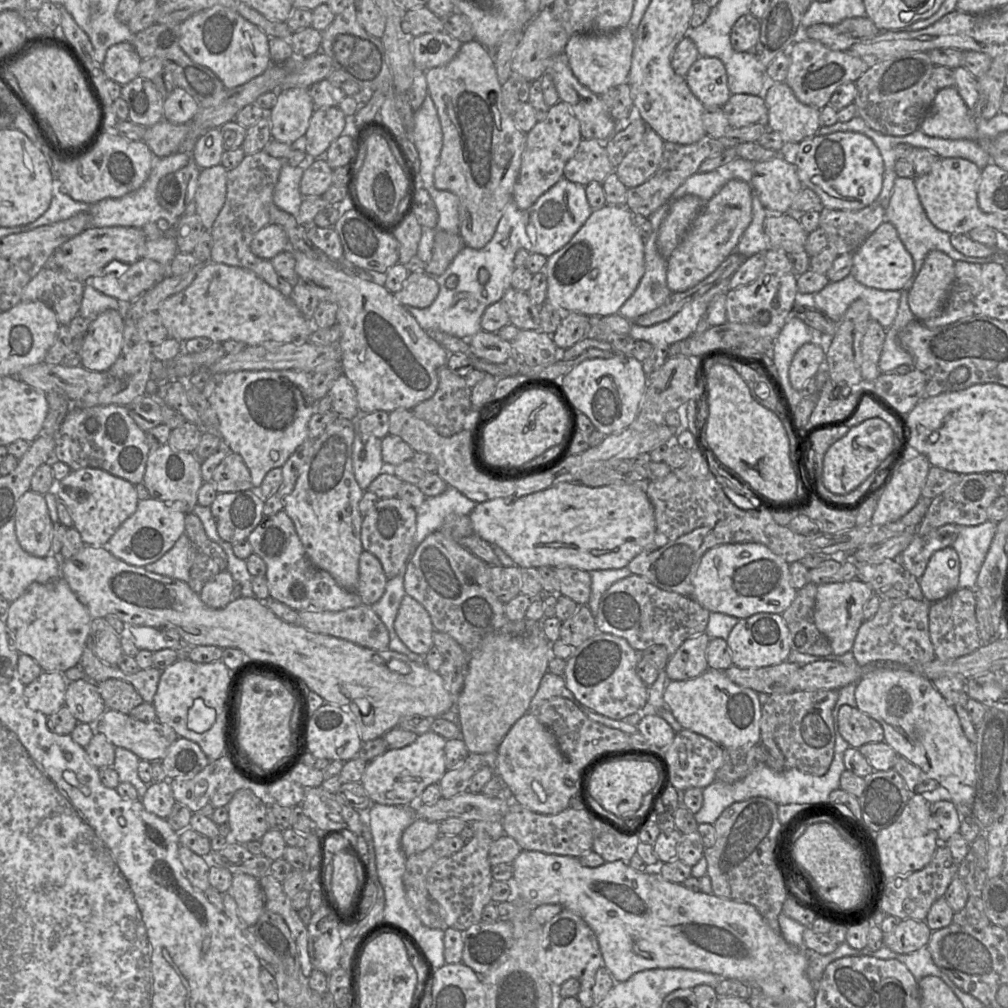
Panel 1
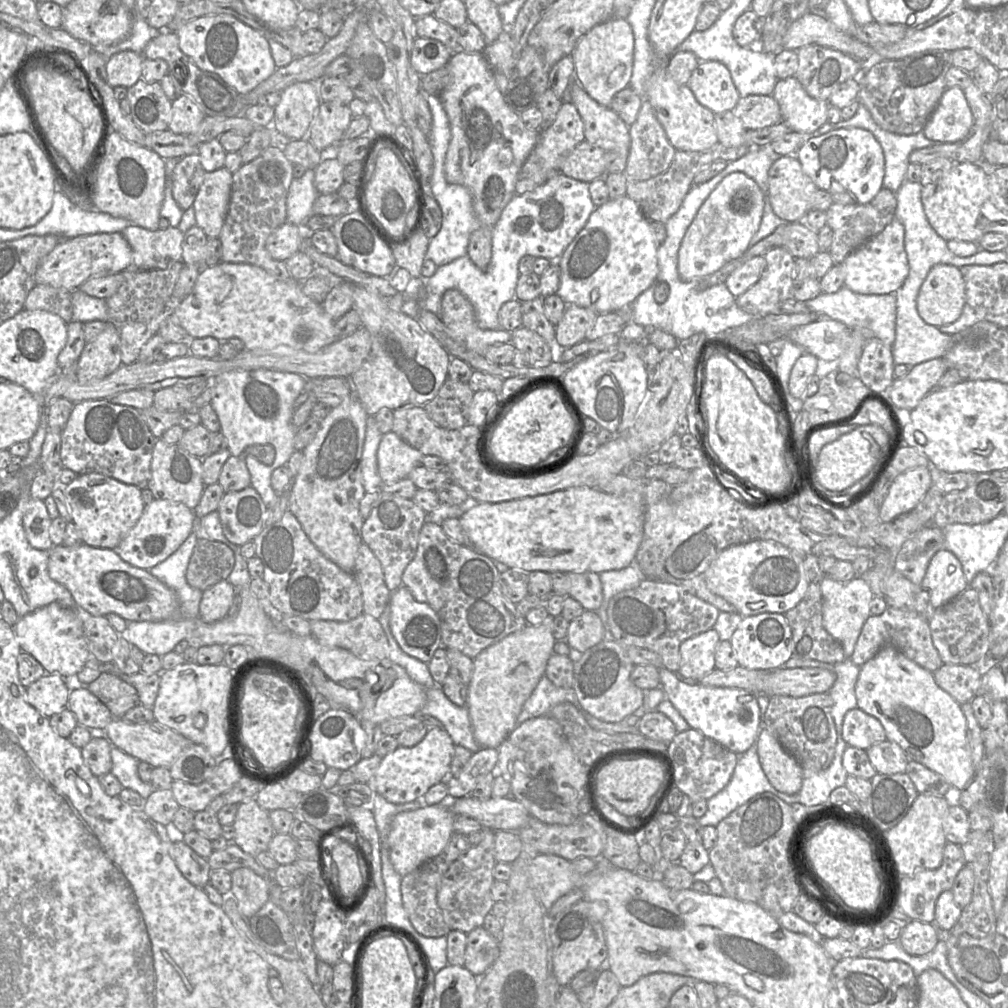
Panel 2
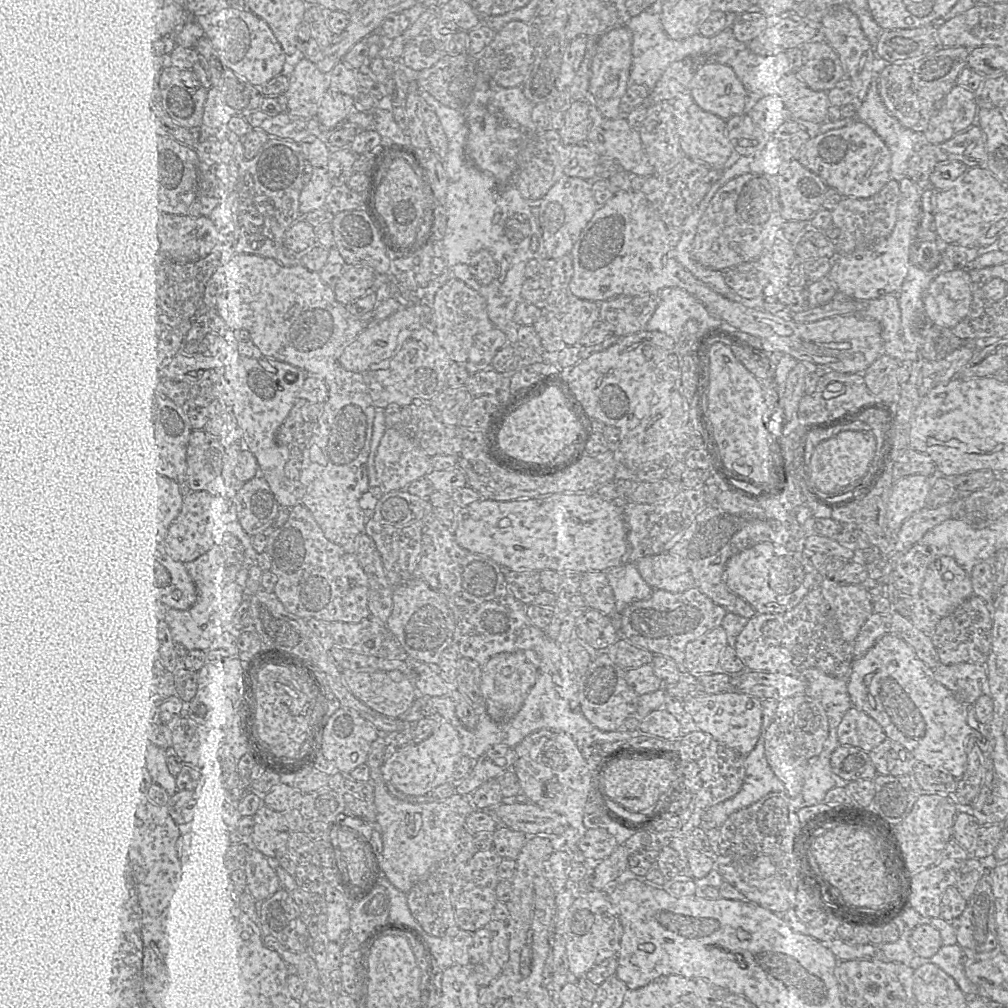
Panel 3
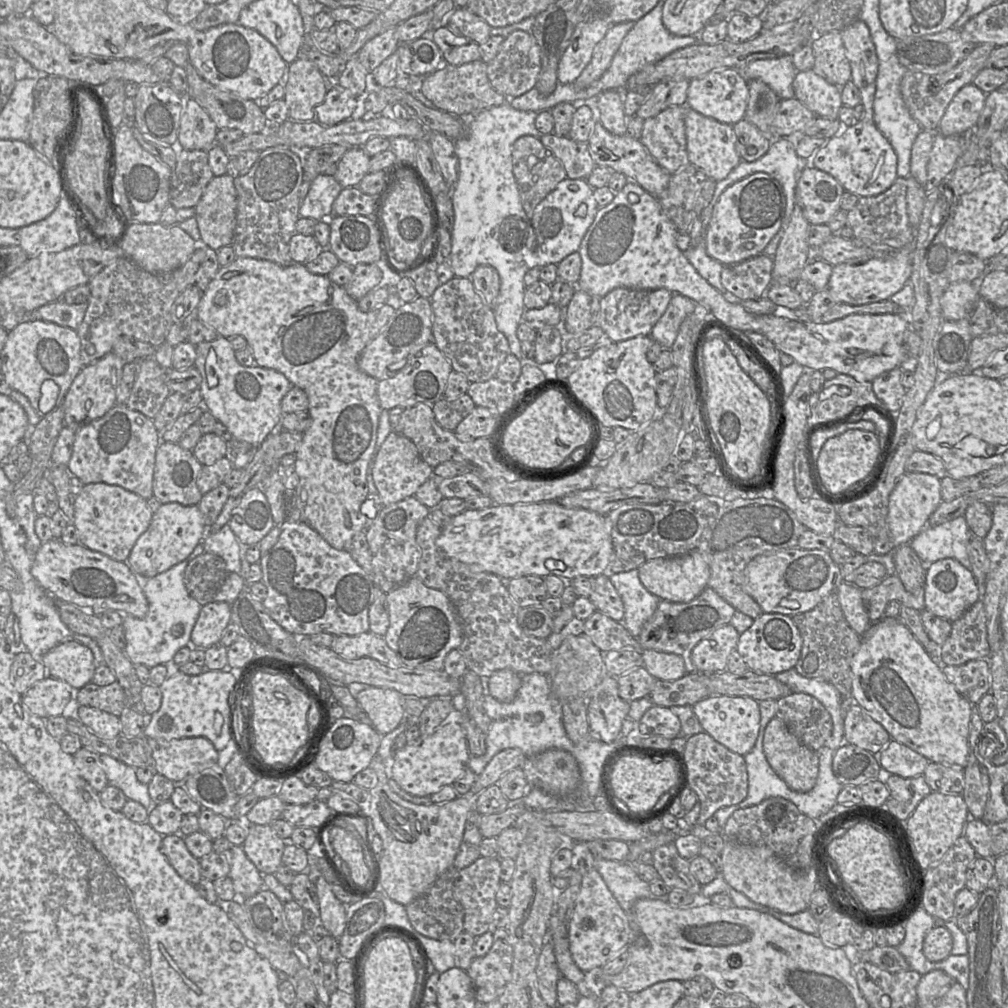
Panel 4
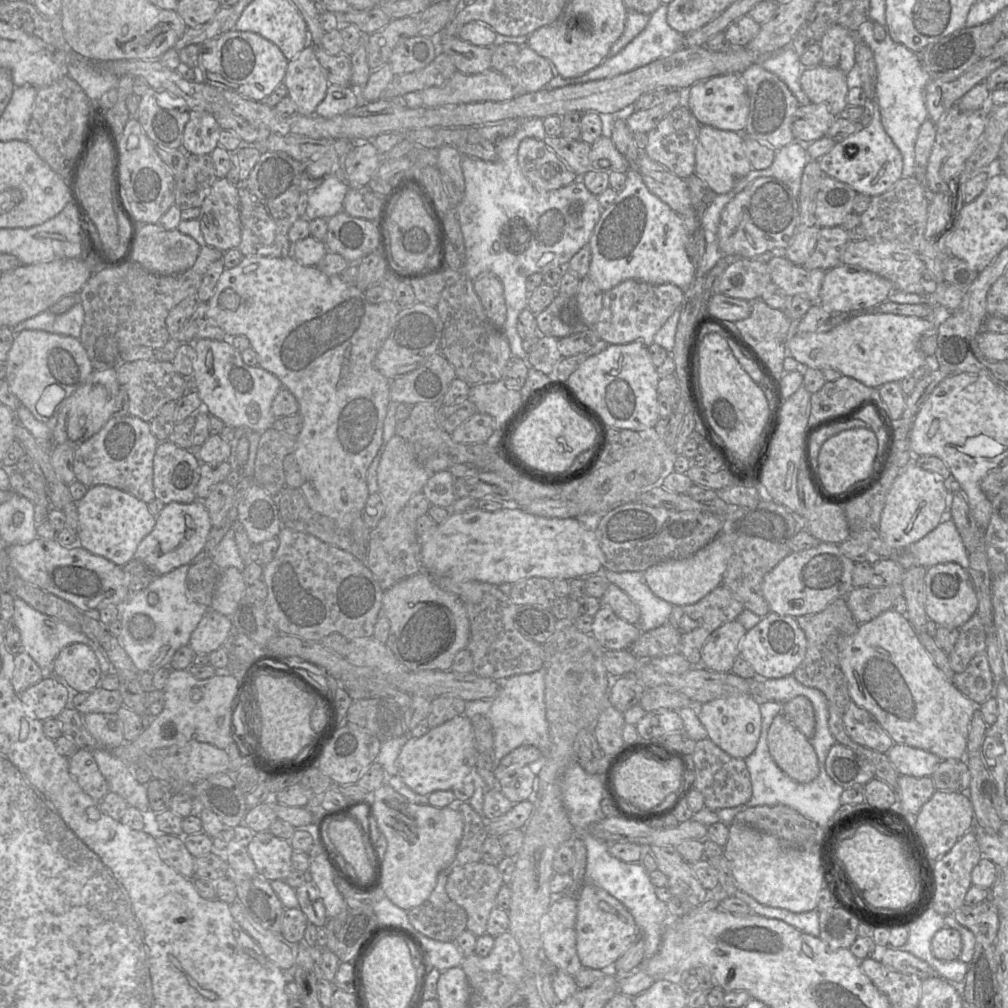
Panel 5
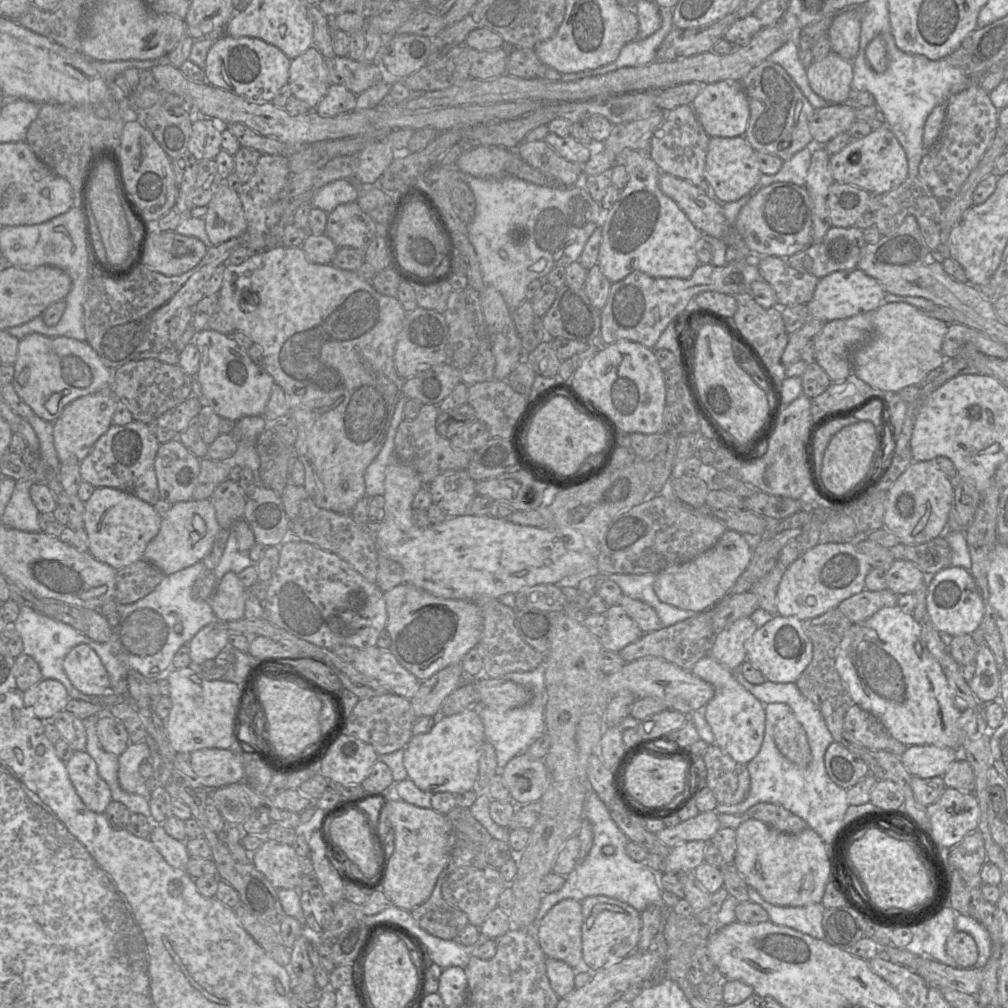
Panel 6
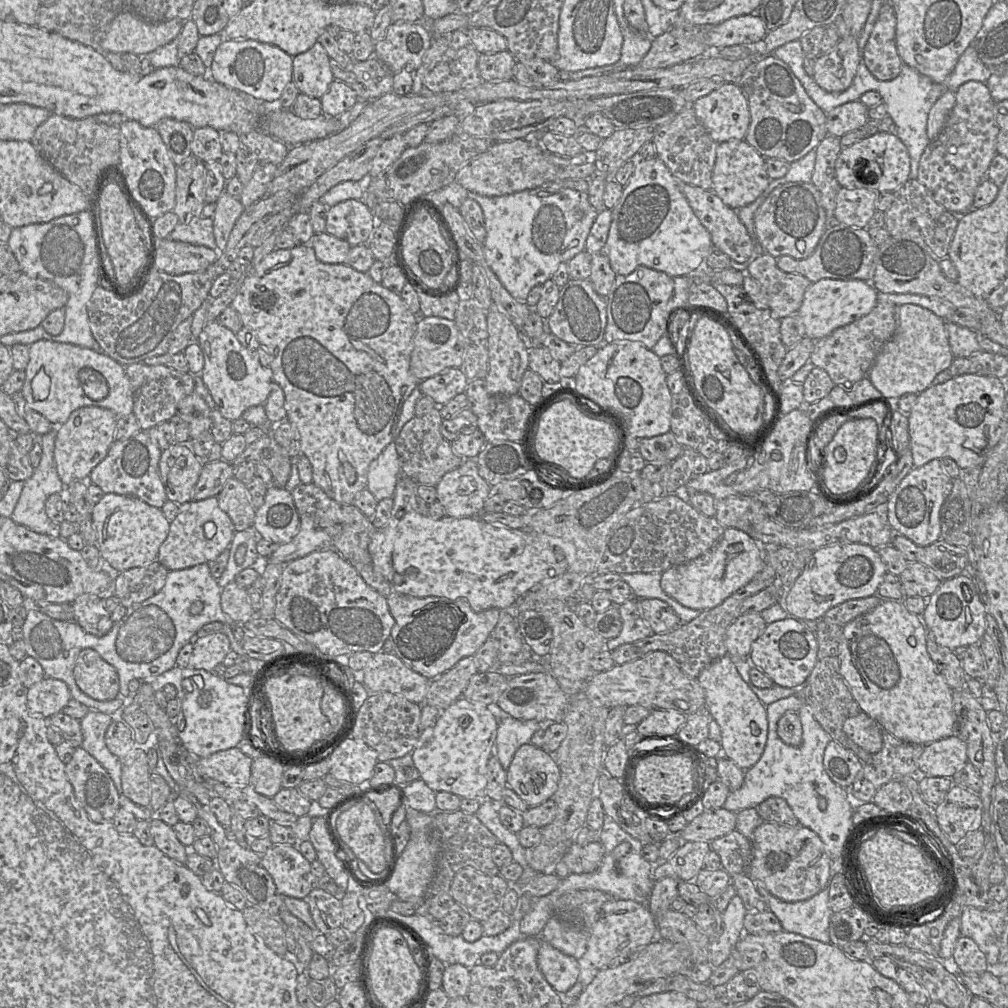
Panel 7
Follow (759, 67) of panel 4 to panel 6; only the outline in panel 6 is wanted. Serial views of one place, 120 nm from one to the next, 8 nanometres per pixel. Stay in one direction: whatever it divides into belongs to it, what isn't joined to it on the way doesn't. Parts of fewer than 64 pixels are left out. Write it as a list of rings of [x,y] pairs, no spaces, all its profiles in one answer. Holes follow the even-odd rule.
[[[797,36],[785,42],[779,49],[769,55],[767,59],[785,69],[814,109],[829,105],[809,85],[806,68],[804,68],[798,57]]]

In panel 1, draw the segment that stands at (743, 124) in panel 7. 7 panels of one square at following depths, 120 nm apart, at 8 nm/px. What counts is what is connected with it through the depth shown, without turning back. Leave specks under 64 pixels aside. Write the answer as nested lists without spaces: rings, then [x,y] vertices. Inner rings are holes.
[[[699,56],[689,68],[685,80],[704,106],[722,107],[731,96],[725,66],[716,57]]]

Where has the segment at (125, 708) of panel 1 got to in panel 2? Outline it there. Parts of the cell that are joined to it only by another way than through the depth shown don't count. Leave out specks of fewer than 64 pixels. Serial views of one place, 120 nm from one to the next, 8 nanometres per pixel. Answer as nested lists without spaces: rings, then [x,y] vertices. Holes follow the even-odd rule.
[[[102,672],[86,687],[106,705],[114,718],[123,718],[126,712],[141,704],[135,687],[111,672]]]

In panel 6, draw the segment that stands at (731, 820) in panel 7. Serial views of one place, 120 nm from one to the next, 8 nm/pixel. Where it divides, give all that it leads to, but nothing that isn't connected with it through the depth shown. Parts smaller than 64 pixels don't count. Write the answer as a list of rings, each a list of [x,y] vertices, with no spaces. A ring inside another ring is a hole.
[[[716,811],[700,812],[693,818],[682,821],[673,828],[664,828],[656,833],[657,838],[668,848],[691,841],[710,842],[721,829]]]

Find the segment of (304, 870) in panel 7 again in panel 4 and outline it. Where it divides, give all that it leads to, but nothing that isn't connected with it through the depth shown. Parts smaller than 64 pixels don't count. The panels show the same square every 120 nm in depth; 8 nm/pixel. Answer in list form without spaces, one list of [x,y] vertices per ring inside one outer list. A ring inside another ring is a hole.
[[[250,824],[248,835],[241,846],[250,861],[264,875],[274,874],[282,864],[287,842],[276,834],[270,824]]]

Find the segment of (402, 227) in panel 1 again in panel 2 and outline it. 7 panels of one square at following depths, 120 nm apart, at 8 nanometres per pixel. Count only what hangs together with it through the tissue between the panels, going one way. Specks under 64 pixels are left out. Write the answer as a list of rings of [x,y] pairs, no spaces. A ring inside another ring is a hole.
[[[419,224],[392,248],[396,266],[406,269],[413,279],[421,277],[421,268],[430,241],[421,228]]]

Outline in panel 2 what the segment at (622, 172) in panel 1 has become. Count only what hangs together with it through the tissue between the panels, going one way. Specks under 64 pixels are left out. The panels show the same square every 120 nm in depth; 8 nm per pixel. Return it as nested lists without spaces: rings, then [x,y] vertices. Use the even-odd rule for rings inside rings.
[[[643,99],[636,121],[629,126],[629,134],[630,149],[624,170],[629,180],[644,181],[664,173],[669,168],[676,149],[669,142],[648,100]]]

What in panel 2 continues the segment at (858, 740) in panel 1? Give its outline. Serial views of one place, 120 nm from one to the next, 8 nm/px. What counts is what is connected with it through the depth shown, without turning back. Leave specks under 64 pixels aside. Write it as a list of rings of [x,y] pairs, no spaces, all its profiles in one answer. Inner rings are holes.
[[[859,707],[849,710],[842,724],[842,738],[848,747],[867,750],[886,738],[886,732],[880,721]]]

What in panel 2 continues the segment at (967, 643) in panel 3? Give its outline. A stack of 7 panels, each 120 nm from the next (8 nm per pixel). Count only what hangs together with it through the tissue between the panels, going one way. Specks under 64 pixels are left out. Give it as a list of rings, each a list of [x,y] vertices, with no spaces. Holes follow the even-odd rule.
[[[968,587],[956,598],[935,609],[929,620],[932,642],[943,664],[962,664],[980,666],[992,663],[990,651],[990,622],[984,614],[977,592]]]

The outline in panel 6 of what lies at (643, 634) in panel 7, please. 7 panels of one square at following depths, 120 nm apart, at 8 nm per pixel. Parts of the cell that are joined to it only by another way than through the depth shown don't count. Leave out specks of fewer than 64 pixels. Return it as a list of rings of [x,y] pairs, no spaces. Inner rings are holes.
[[[620,605],[609,606],[604,613],[606,632],[600,637],[604,650],[619,653],[627,645],[637,641],[644,633]]]

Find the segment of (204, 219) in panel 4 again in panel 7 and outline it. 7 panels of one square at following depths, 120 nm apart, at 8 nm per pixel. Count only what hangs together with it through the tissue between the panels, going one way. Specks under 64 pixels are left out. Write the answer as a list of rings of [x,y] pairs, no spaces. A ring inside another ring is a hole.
[[[225,191],[215,202],[216,208],[213,220],[213,233],[217,250],[225,249],[230,233],[237,221],[243,213],[243,207],[239,197],[233,197]]]

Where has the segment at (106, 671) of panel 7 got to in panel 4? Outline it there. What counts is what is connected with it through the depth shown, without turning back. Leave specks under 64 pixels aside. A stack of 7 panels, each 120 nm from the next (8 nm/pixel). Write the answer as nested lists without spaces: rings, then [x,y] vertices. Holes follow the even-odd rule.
[[[78,641],[59,643],[37,658],[44,664],[47,676],[61,680],[74,689],[91,683],[96,668],[92,651]]]

